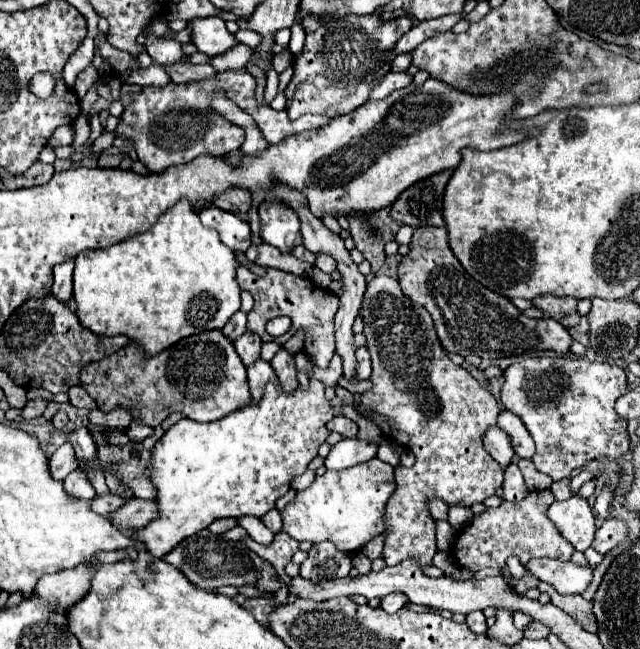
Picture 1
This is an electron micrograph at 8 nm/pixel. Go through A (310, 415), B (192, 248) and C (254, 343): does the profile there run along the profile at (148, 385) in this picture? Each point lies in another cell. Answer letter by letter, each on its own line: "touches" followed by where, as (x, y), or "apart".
A: touches (217, 419)
B: touches (173, 343)
C: touches (238, 354)

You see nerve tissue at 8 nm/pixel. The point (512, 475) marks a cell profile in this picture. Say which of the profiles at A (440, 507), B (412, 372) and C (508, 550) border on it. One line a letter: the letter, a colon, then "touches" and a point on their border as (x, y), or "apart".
A: apart
B: touches (503, 477)
C: touches (517, 501)

